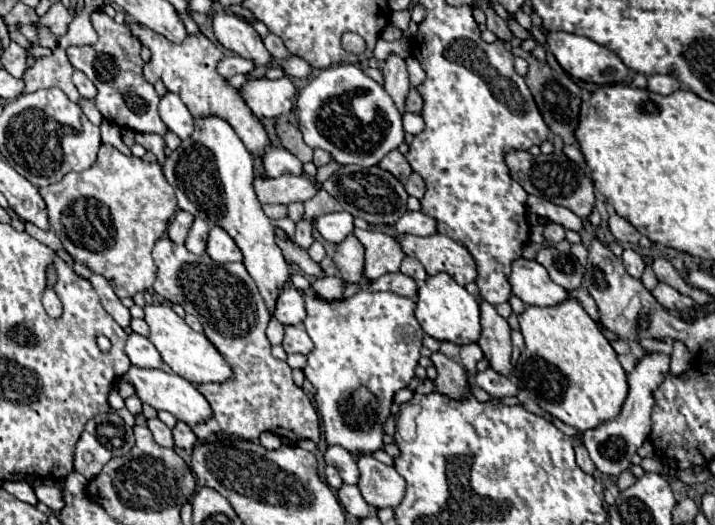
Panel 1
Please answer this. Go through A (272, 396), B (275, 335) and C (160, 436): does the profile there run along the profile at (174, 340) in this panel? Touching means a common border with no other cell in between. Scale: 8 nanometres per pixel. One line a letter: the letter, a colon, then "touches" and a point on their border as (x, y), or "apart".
A: touches (222, 357)
B: apart
C: apart

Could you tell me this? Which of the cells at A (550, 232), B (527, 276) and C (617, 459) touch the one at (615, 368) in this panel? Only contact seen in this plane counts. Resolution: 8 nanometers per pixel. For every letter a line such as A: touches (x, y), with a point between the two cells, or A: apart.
A: apart
B: touches (549, 305)
C: touches (619, 409)

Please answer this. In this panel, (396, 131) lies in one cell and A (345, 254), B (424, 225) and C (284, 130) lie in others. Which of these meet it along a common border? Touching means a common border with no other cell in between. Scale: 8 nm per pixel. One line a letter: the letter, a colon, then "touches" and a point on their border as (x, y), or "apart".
A: apart
B: apart
C: touches (302, 136)

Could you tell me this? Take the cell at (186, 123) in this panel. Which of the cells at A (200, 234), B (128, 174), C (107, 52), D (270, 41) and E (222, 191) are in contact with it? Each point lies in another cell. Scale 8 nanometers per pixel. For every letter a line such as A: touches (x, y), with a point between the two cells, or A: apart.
A: apart
B: apart
C: touches (159, 115)
D: apart
E: touches (192, 132)

